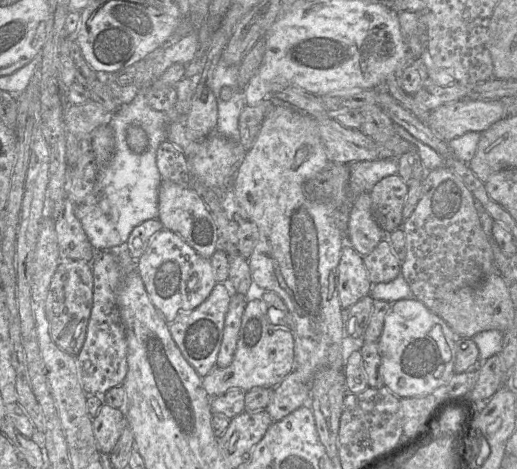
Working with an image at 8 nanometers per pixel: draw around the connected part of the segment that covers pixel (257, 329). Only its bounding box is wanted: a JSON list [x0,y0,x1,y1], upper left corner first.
[202,298,295,398]

